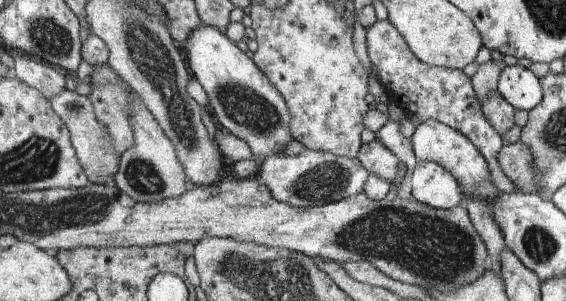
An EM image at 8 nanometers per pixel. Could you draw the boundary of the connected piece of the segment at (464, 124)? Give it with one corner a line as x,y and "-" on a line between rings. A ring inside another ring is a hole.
389,19
377,20
367,29
367,52
371,63
378,69
378,83
398,102
407,114
415,114
419,122
439,120
468,137
486,159
491,181
504,192
520,191
502,170
498,153
504,146
501,136
483,115
483,108
476,98
472,81
463,69
436,67
418,60
409,49
399,29

